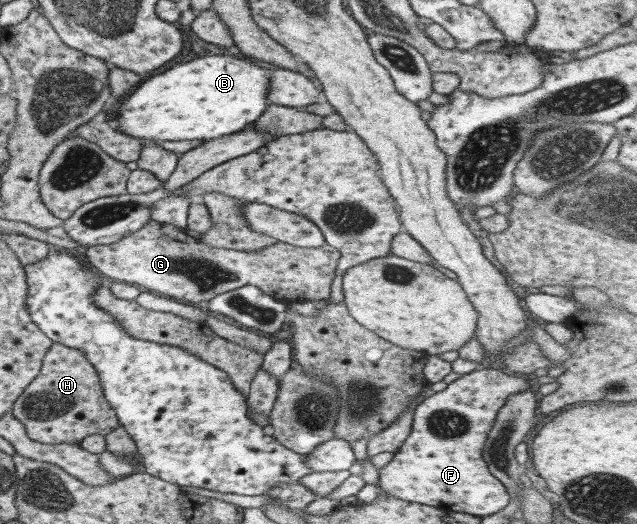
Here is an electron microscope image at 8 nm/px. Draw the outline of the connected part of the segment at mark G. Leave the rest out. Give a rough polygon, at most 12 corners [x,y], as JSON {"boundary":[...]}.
{"boundary":[[151,219],[79,255],[105,281],[195,305],[245,285],[327,300],[340,256],[219,249]]}

